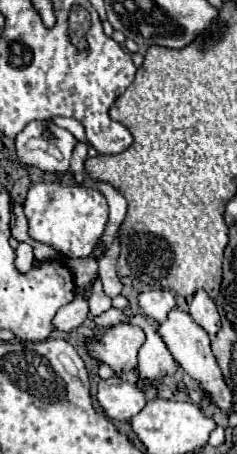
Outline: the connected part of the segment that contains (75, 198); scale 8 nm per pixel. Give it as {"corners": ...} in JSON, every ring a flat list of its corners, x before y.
{"corners":[[34,183,28,189,24,201,24,213,28,217,28,235,34,241,56,247,66,257,88,257,98,243,108,223,108,203,96,189,82,185,60,183]]}

